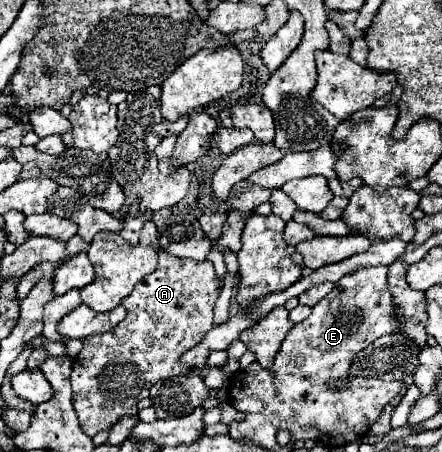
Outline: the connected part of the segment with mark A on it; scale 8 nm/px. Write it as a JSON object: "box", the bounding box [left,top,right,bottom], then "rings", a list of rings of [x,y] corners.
{"box":[71,250,221,436],"rings":[[[159,250],[159,266],[151,274],[147,274],[135,290],[123,298],[123,306],[127,308],[127,318],[119,322],[109,334],[95,334],[83,340],[83,348],[73,358],[73,372],[71,372],[71,386],[73,386],[73,406],[81,424],[81,430],[87,436],[95,436],[101,430],[111,428],[121,416],[135,414],[138,400],[149,396],[149,390],[157,380],[193,372],[195,368],[185,366],[181,362],[183,352],[193,348],[213,326],[213,308],[221,294],[219,278],[215,268],[209,260],[195,262],[187,258],[175,258],[163,250]]]}

